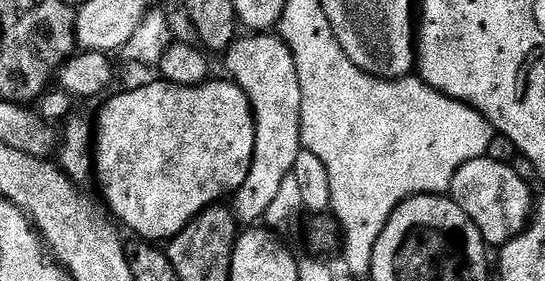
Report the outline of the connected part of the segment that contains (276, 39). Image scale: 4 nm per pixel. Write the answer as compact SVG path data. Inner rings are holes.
M271 32L237 36L228 52L223 54L222 61L228 68L227 76L235 81L246 95L256 120L250 175L246 175L246 183L242 183L242 187L230 201L230 208L237 222L241 226L252 227L265 220L270 203L276 198L286 175L292 173L294 163L302 151L302 90L291 47L279 35L273 35Z

